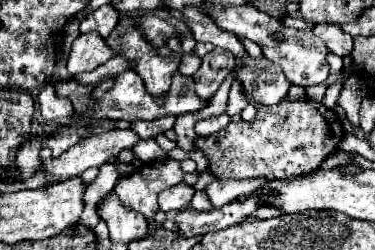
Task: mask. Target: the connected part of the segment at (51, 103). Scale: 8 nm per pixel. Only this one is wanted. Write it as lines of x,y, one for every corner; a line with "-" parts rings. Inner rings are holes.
53,83
45,85
37,99
39,99
39,109
41,109
41,115
45,121
55,121
59,117
69,117
75,113
73,105
67,99
55,95

